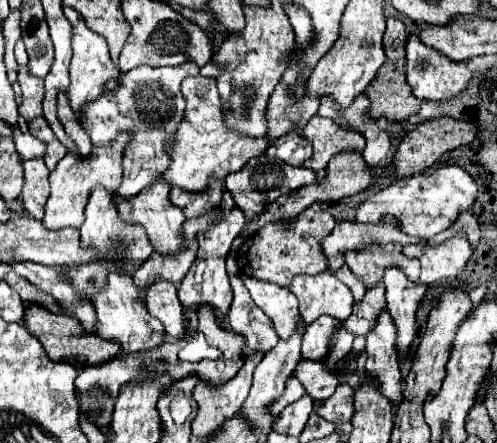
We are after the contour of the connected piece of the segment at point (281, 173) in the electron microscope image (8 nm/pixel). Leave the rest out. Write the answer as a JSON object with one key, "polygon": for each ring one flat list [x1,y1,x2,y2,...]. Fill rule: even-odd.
{"polygon":[[258,155,258,157,252,157,240,171,236,173,230,173,226,179,224,179,224,185,226,189,232,193,236,205,242,209,242,213,246,217,254,217,258,215,258,211,262,211,262,207,268,203,268,201,274,201,278,195,282,193,288,193,292,189,298,189,302,185,310,185,310,183,318,183,320,179,306,167,292,167,292,165,286,165,286,163,280,163,280,161,274,161,274,159,268,159,266,155]]}

